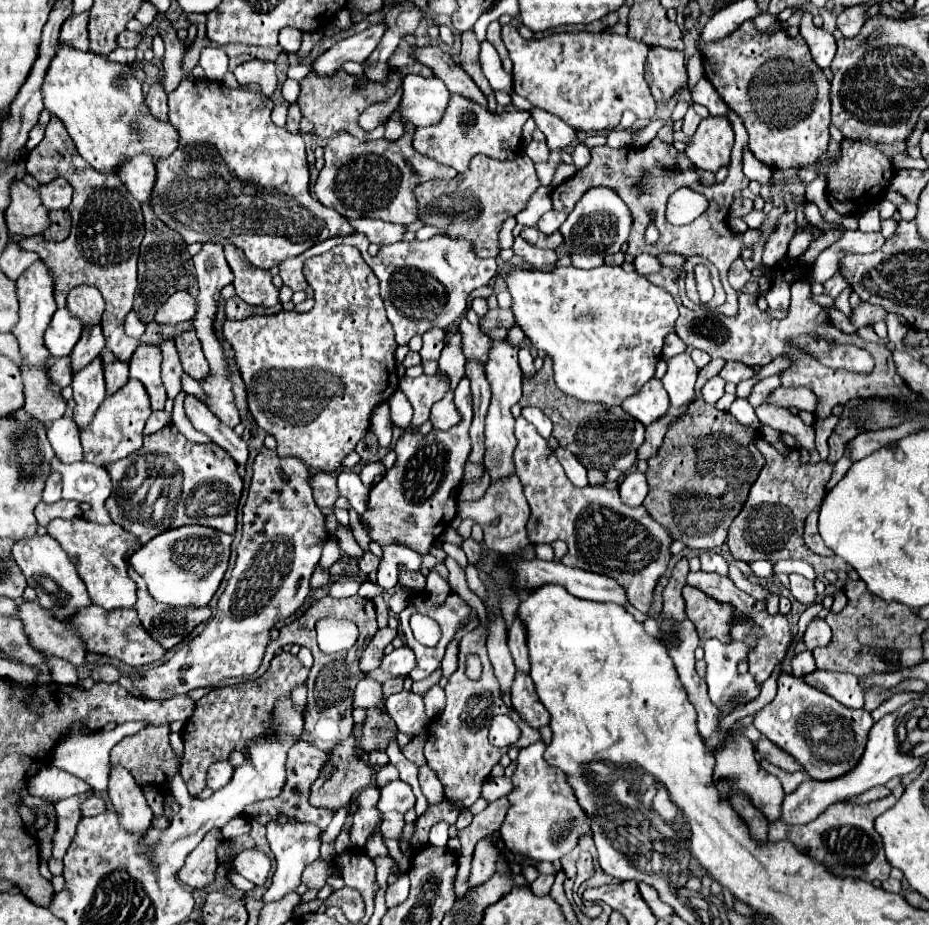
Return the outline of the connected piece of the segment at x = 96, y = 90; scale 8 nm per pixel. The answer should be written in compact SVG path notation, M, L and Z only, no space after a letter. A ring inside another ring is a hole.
M59 42L47 68L41 92L45 108L65 124L79 154L95 170L115 172L125 158L139 152L147 152L153 160L159 160L173 154L177 148L179 136L175 128L149 116L141 82L137 82L127 66L111 62L107 56L99 56L91 50L79 52L77 48ZM133 122L139 122L141 134L131 132Z

